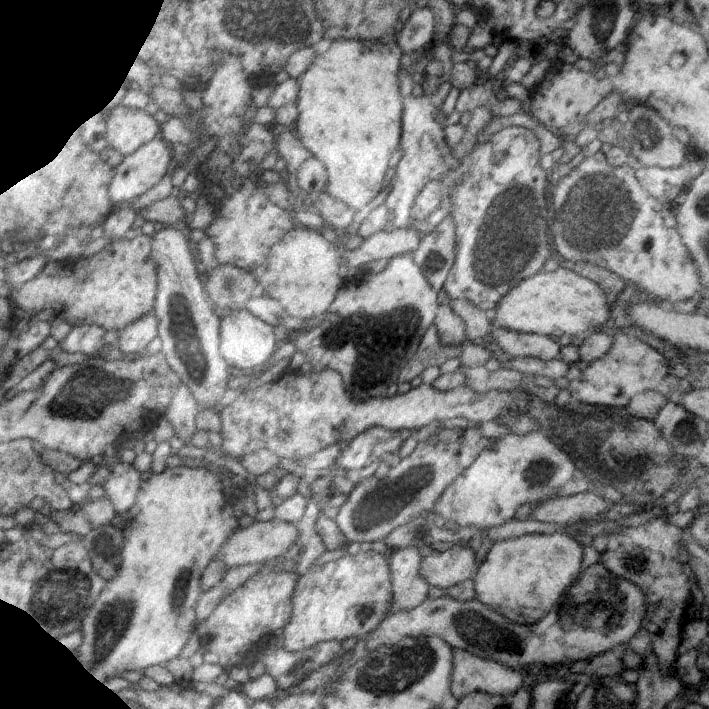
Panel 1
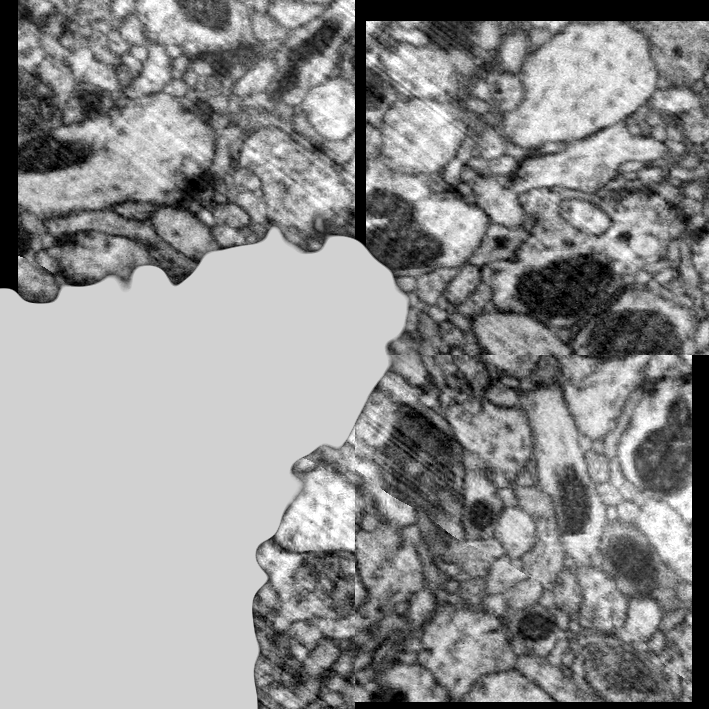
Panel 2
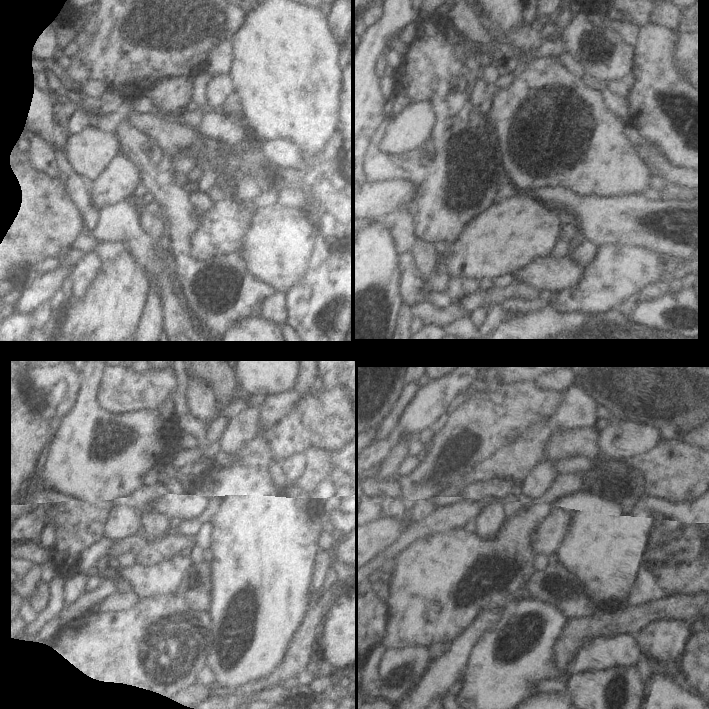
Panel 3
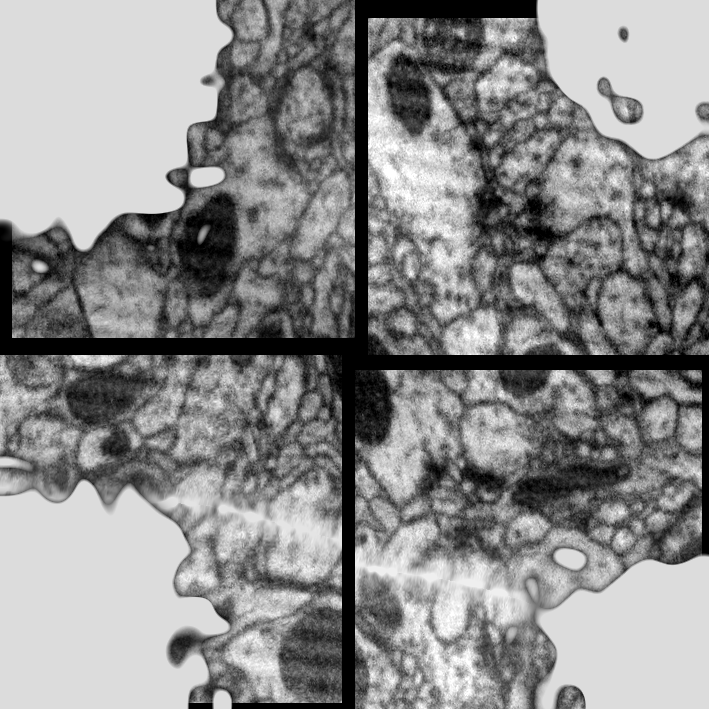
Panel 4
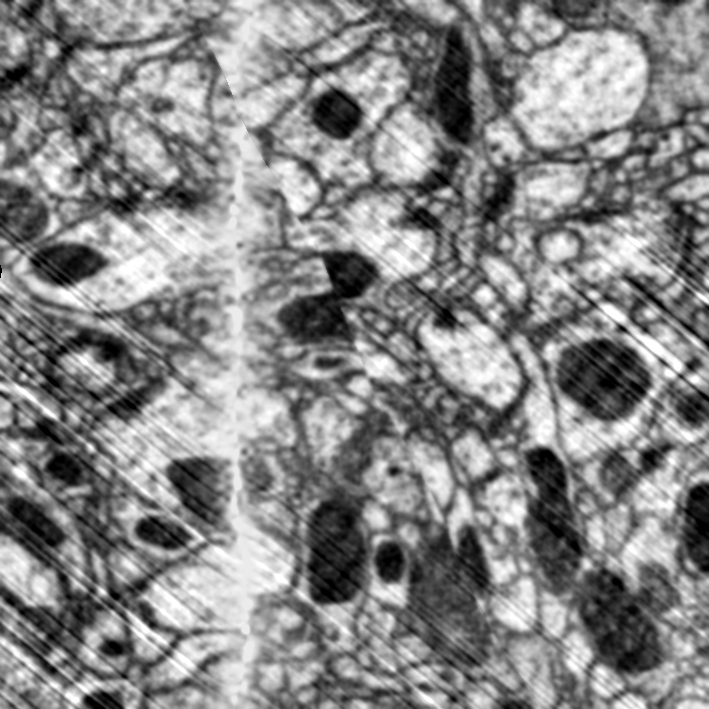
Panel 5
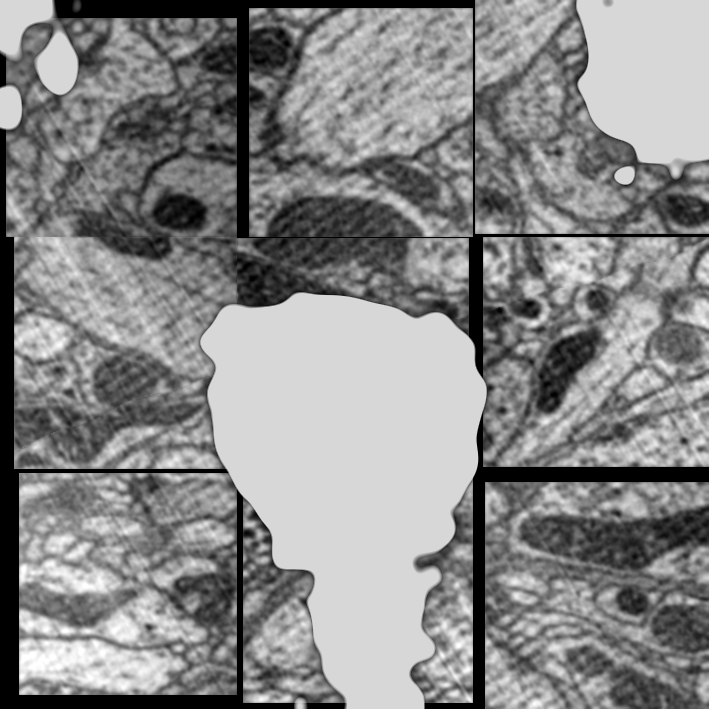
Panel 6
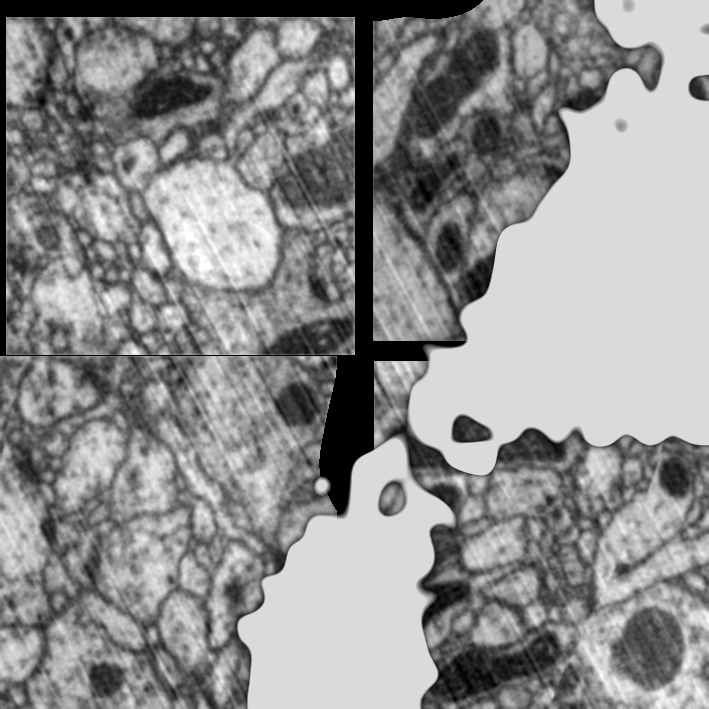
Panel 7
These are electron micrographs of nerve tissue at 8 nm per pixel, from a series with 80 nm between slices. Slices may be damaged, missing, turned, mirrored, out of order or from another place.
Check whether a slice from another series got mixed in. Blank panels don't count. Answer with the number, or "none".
6

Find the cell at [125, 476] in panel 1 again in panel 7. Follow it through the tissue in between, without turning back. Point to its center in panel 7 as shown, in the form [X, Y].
[95, 450]

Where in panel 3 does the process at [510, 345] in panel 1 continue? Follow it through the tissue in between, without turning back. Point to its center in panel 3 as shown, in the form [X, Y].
[556, 274]

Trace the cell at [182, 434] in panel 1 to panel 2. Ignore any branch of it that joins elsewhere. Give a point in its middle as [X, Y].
[258, 78]

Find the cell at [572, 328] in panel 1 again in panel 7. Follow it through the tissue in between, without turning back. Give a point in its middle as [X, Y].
[649, 510]

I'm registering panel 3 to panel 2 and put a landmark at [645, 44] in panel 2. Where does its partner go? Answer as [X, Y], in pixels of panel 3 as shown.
[280, 9]

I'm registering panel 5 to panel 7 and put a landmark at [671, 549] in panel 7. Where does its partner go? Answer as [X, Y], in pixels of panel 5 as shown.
[510, 336]

